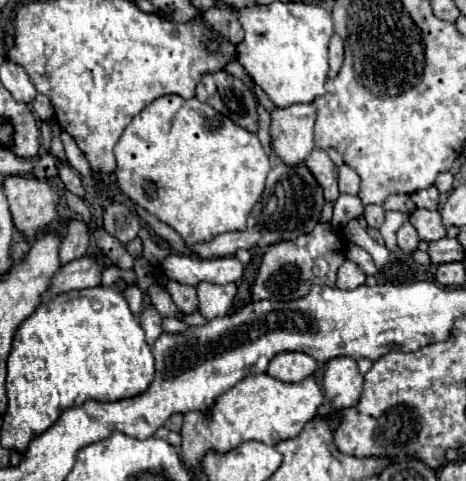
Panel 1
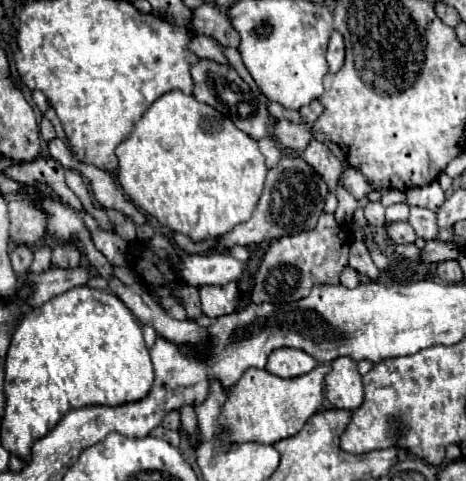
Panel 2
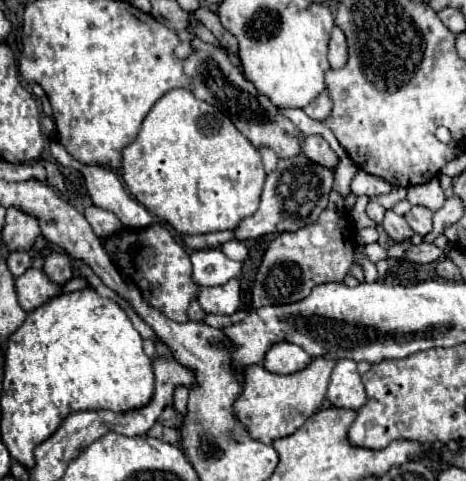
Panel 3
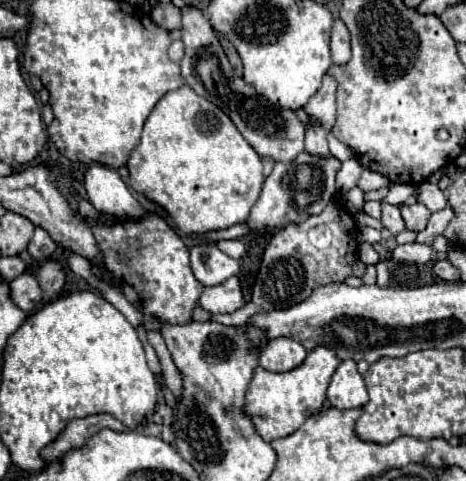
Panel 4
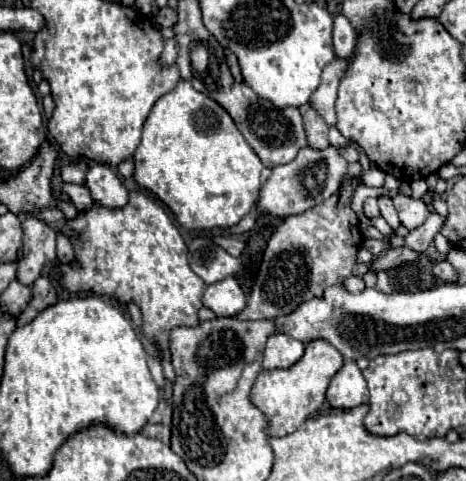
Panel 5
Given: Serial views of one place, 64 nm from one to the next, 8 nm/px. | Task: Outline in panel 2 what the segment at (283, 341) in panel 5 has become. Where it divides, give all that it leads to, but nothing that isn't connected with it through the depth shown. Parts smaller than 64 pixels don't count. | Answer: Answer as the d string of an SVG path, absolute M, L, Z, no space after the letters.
M278 348L268 356L266 370L280 378L298 378L308 374L316 366L316 360L304 350L296 348Z

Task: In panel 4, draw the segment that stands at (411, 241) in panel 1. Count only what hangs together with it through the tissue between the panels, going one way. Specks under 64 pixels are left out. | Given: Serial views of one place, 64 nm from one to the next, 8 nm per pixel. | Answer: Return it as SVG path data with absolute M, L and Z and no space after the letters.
M382 204L382 224L386 230L390 230L392 236L398 236L402 230L406 230L406 224L400 216L400 210L390 204Z

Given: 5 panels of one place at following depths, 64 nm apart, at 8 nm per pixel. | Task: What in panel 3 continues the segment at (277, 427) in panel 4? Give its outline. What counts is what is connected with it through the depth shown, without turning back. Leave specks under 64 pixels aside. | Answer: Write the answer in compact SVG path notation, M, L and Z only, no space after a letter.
M314 358L308 368L288 376L276 376L264 366L250 366L244 374L244 390L232 404L232 412L254 440L272 444L278 438L294 434L322 406L332 368L334 362L324 358Z

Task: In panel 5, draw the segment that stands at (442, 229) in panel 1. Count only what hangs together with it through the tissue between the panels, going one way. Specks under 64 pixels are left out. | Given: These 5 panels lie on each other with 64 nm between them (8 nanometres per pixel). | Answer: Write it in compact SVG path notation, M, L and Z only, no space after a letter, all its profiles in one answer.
M394 196L394 206L398 210L400 222L408 228L408 230L416 230L420 224L424 224L424 220L430 216L428 206L422 200L412 200L408 196Z

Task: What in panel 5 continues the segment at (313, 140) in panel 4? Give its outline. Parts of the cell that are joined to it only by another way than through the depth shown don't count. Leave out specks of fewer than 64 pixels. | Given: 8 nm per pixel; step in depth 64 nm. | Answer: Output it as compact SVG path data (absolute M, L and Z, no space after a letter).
M310 106L304 110L306 110L304 112L304 128L306 128L306 136L308 136L308 146L310 148L328 148L330 142L328 142L326 122Z

